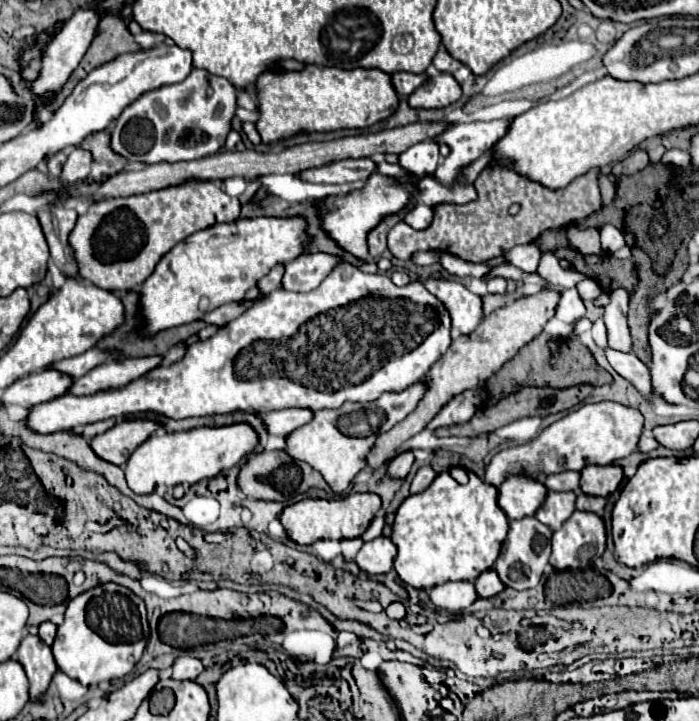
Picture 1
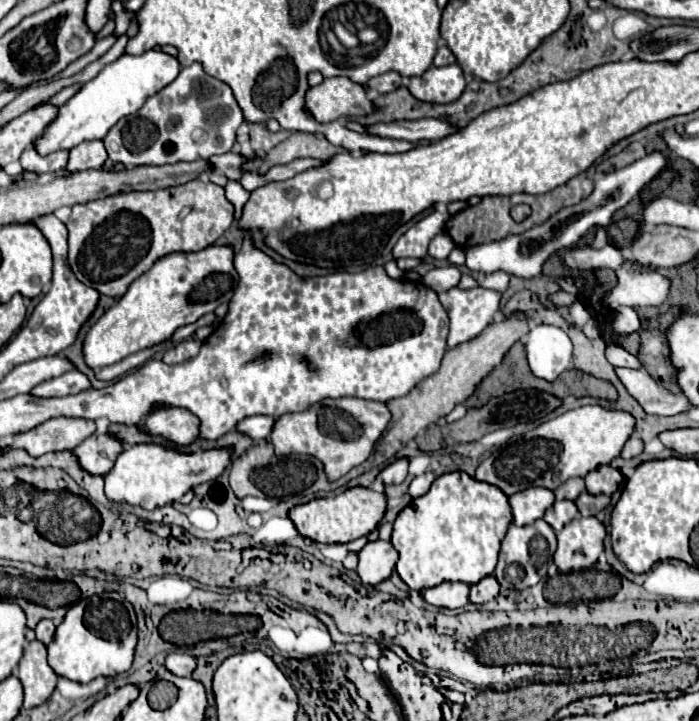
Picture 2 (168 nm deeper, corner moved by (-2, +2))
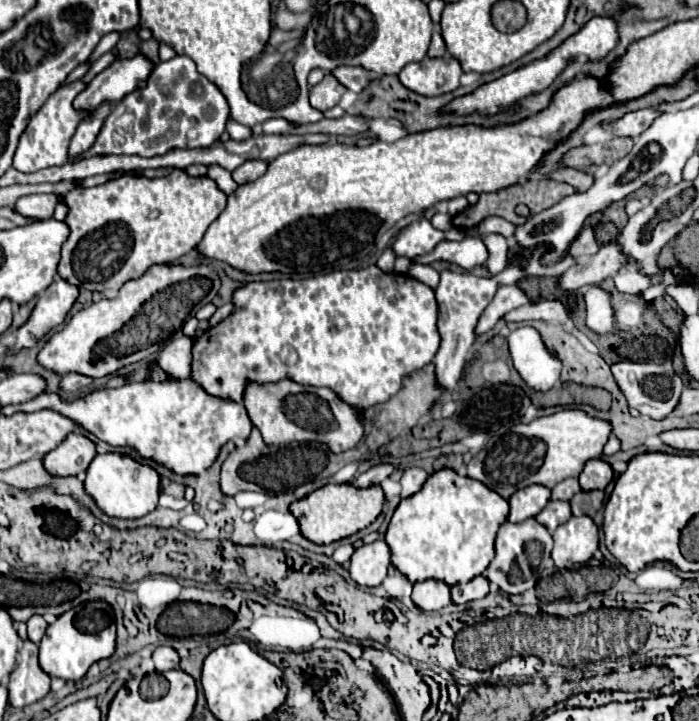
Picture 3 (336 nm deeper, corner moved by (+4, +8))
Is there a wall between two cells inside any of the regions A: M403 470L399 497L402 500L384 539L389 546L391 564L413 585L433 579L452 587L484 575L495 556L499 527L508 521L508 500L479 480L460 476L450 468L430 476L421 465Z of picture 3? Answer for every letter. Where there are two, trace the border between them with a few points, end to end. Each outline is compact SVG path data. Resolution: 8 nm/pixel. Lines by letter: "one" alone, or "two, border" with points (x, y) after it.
A: two, border (428, 476), (417, 491), (402, 499)

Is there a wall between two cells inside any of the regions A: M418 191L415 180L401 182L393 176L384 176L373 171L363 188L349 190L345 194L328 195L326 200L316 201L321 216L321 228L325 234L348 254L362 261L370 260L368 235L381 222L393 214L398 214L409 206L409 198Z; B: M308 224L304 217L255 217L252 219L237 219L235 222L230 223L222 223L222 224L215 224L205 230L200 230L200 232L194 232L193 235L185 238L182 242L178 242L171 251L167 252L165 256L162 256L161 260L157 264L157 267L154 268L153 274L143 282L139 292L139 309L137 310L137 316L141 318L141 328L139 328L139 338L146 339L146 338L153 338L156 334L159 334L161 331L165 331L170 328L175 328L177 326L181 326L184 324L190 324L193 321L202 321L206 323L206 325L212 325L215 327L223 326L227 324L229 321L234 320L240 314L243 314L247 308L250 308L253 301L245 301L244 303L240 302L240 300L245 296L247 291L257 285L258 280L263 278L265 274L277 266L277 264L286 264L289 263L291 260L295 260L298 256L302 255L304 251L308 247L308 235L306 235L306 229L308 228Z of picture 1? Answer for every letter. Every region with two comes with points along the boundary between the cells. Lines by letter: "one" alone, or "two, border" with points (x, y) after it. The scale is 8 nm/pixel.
A: one
B: two, border (239, 301), (230, 301), (218, 305), (207, 311), (199, 319)

